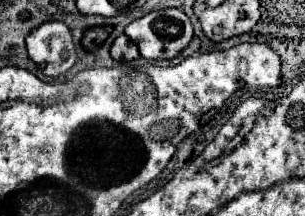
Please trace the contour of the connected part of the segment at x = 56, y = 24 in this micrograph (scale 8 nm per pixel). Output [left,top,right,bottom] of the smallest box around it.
[26,21,76,77]

